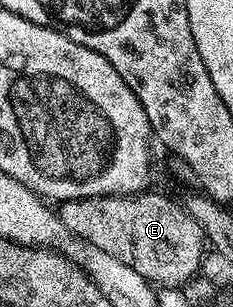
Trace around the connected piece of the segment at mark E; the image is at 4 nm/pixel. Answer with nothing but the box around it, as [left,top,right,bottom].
[57,192,204,288]

